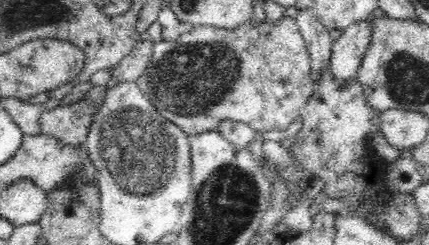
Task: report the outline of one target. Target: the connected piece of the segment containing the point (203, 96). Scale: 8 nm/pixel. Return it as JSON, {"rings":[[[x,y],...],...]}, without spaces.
{"rings":[[[284,16],[279,23],[260,23],[259,25],[252,25],[248,22],[242,27],[234,30],[226,30],[216,28],[213,26],[207,27],[193,27],[193,29],[180,35],[180,38],[174,42],[161,41],[156,45],[154,50],[154,58],[150,63],[148,71],[140,78],[136,84],[141,89],[141,92],[146,95],[151,104],[158,110],[158,113],[170,123],[178,126],[188,135],[197,135],[203,132],[210,132],[217,129],[220,122],[225,119],[231,119],[248,124],[255,131],[268,130],[286,130],[293,122],[301,119],[303,110],[308,106],[310,99],[315,94],[315,86],[310,79],[311,64],[306,45],[300,34],[299,26],[295,19],[290,19]]]}

